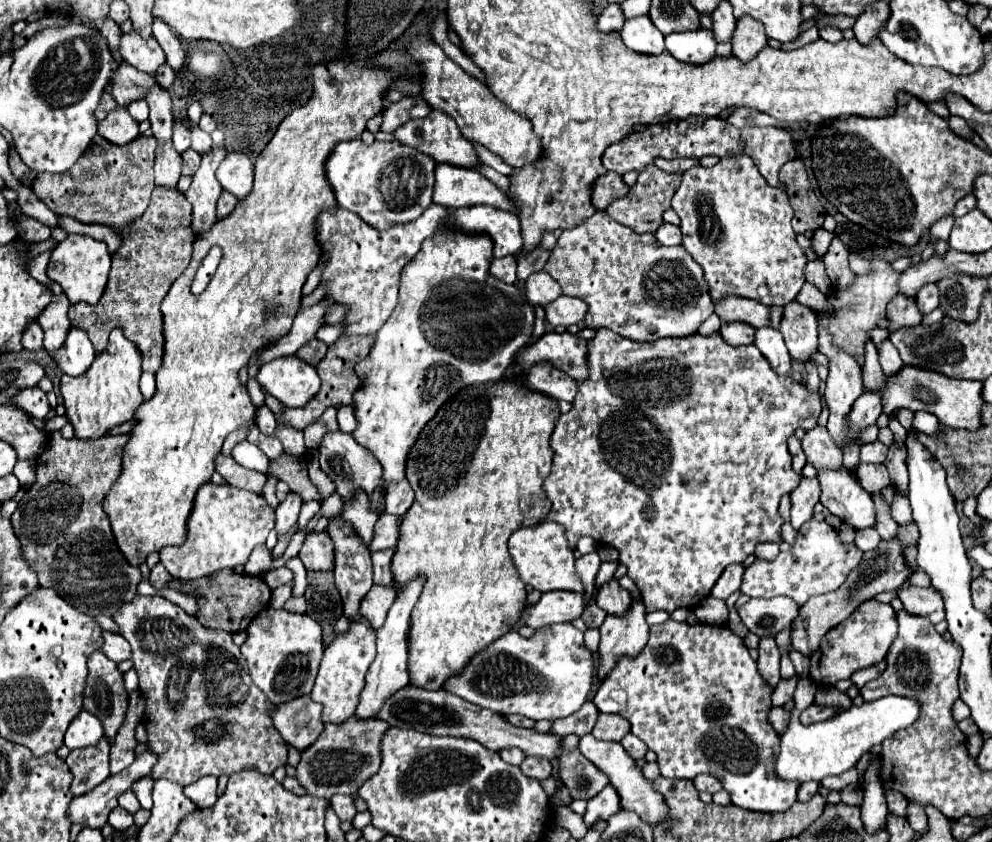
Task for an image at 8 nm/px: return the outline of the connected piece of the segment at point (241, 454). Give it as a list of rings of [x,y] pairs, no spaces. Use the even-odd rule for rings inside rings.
[[[241,441],[239,445],[235,445],[235,449],[233,449],[231,455],[233,455],[233,459],[235,459],[237,463],[241,463],[243,467],[257,469],[257,471],[261,471],[261,473],[267,473],[267,463],[269,463],[267,455],[265,455],[259,447],[251,445],[249,441]]]

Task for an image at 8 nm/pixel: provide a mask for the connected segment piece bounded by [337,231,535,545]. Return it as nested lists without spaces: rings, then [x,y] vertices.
[[[439,231],[433,239],[427,239],[423,243],[421,251],[419,251],[419,257],[413,259],[405,267],[405,271],[403,271],[403,279],[401,279],[401,287],[399,287],[399,303],[395,307],[395,311],[391,313],[391,317],[387,319],[387,323],[379,329],[379,333],[375,337],[375,343],[371,347],[371,353],[361,363],[357,363],[355,373],[361,379],[361,387],[353,393],[353,413],[355,413],[355,419],[357,419],[357,429],[353,431],[353,437],[367,451],[371,451],[377,457],[377,461],[381,463],[381,467],[383,467],[383,485],[379,485],[371,495],[367,495],[365,491],[355,491],[351,499],[343,499],[343,509],[341,509],[341,513],[337,517],[343,519],[343,521],[347,521],[347,523],[351,523],[353,531],[363,539],[363,543],[369,543],[371,545],[371,539],[375,535],[375,523],[379,519],[379,505],[385,499],[387,485],[391,481],[403,481],[405,479],[407,455],[409,455],[411,447],[415,445],[415,439],[419,437],[419,431],[423,431],[423,427],[435,417],[435,411],[439,411],[439,407],[449,397],[453,397],[455,393],[459,393],[461,389],[465,389],[469,385],[477,385],[477,383],[497,383],[501,379],[505,367],[513,361],[515,353],[529,341],[529,337],[533,333],[533,323],[535,323],[535,309],[533,309],[533,305],[521,295],[521,291],[515,285],[507,285],[507,283],[503,283],[501,279],[497,279],[497,277],[493,277],[489,273],[491,261],[493,261],[493,243],[491,243],[491,239],[487,239],[487,235],[465,235],[465,233],[457,233],[457,231]]]

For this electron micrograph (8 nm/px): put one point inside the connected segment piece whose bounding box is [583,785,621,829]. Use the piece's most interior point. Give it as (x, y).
(603, 805)

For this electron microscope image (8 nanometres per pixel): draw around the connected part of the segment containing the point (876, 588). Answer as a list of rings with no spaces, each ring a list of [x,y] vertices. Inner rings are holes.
[[[913,521],[907,523],[907,525],[899,525],[899,539],[881,541],[877,551],[867,551],[863,555],[859,567],[855,571],[851,571],[851,575],[845,579],[845,583],[839,589],[835,589],[831,593],[825,593],[825,595],[811,597],[799,609],[799,615],[795,619],[795,627],[793,627],[793,633],[791,633],[793,649],[797,649],[803,655],[811,655],[819,647],[821,637],[829,629],[833,629],[837,623],[845,621],[863,601],[873,599],[881,591],[899,589],[903,585],[903,581],[915,573],[915,569],[907,565],[905,549],[907,547],[917,547],[917,539],[919,539],[919,529]]]

